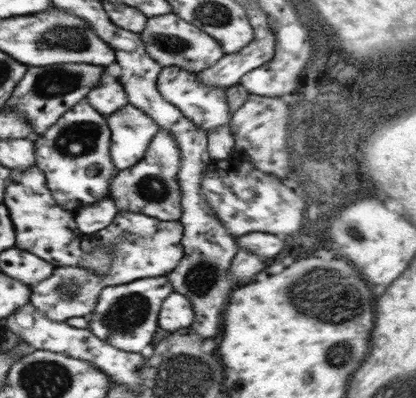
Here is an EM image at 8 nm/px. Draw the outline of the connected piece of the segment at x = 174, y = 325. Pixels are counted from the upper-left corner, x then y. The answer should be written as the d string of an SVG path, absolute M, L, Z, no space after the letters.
M172 291L161 304L157 323L159 328L174 331L189 328L194 323L194 309L187 296Z

